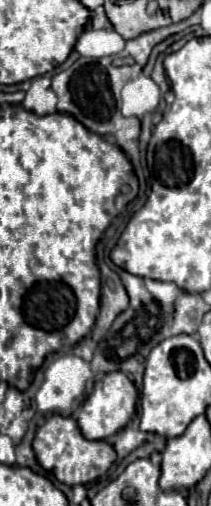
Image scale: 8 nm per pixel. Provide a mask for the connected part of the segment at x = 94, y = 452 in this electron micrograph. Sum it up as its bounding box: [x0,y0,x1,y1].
[33,415,117,485]

